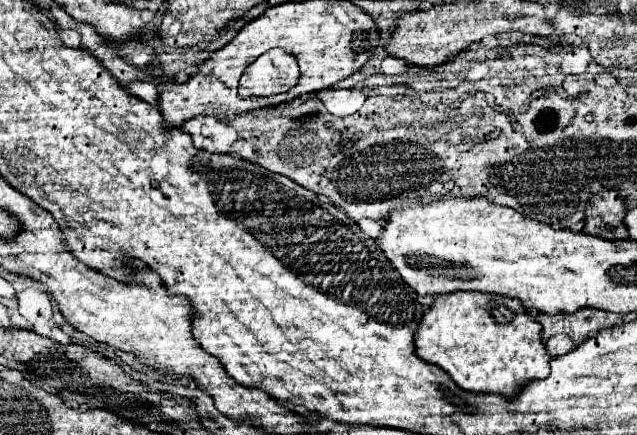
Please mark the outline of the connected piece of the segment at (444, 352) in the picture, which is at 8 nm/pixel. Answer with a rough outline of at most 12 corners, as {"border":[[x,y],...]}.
{"border":[[484,292],[436,298],[416,354],[468,392],[550,374],[542,326]]}

